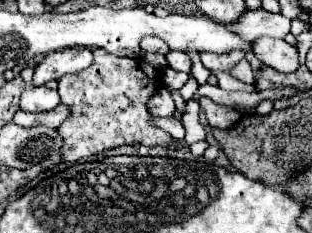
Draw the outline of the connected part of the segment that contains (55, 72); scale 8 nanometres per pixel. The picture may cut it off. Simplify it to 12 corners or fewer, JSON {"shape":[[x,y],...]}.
{"shape":[[84,47],[48,53],[34,69],[34,85],[80,73],[92,63]]}

